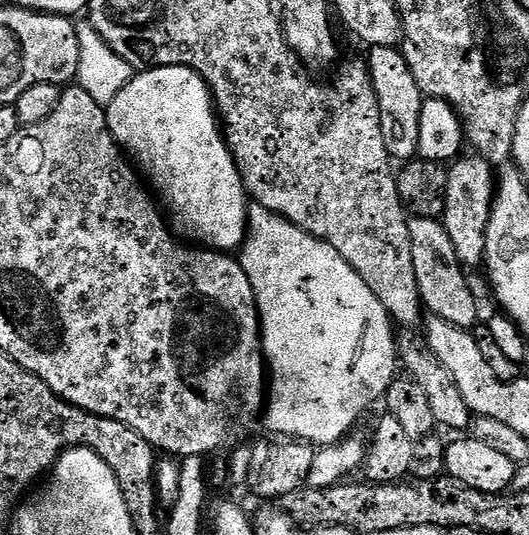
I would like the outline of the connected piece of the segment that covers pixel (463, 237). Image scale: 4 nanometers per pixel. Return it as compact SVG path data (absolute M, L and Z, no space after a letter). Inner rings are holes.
M461 155L448 166L443 224L451 235L451 247L466 267L480 266L485 259L485 232L495 200L495 169L484 157ZM494 173L494 177L493 177Z

